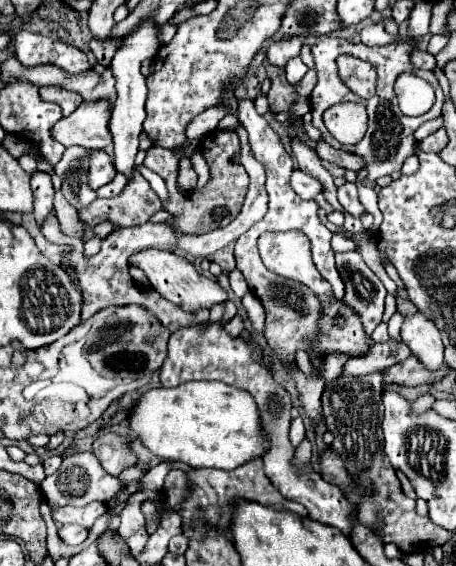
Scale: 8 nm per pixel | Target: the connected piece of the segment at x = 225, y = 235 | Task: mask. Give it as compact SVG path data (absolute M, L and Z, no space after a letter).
M237 123L235 127L239 139L241 139L241 165L247 169L249 177L251 177L251 185L249 185L249 193L247 193L247 199L243 203L243 209L239 213L239 217L235 217L235 221L231 221L225 229L217 229L217 231L211 231L207 235L197 235L197 237L189 237L189 235L173 235L173 229L169 229L167 225L163 223L145 223L145 225L137 225L137 227L127 227L127 229L115 229L103 243L101 243L101 251L93 257L83 257L81 253L81 247L73 245L73 255L71 255L71 265L75 265L75 273L77 273L77 279L79 279L79 285L81 285L81 291L83 291L83 311L81 311L81 321L89 319L91 315L95 315L97 311L105 309L105 307L123 307L123 305L141 305L143 309L147 309L155 319L159 319L161 325L169 327L169 331L177 331L181 327L191 327L191 325L199 325L203 321L209 319L209 311L207 309L201 309L197 313L185 313L181 307L169 303L167 299L163 299L157 291L141 291L133 285L131 277L129 277L129 265L127 265L127 259L129 255L137 253L137 251L143 251L143 249L160 249L160 250L172 250L172 251L185 251L196 257L206 258L209 255L214 254L223 249L225 245L233 243L235 239L239 239L245 231L249 231L249 227L259 221L265 211L267 211L267 191L265 191L265 169L261 167L261 163L257 163L257 159L253 157L251 153L251 147L249 147L249 135L245 131L245 127L241 123Z

